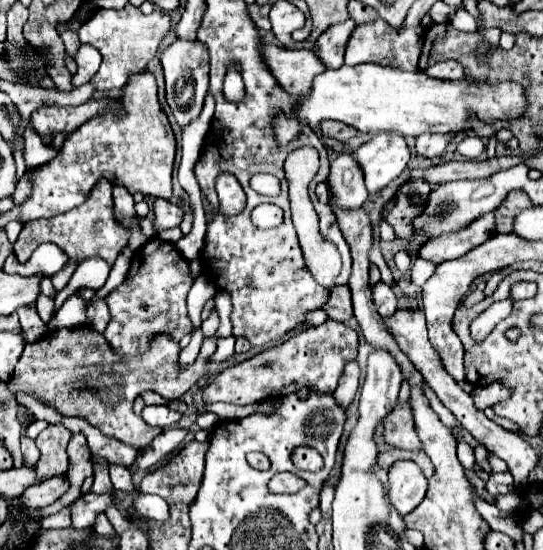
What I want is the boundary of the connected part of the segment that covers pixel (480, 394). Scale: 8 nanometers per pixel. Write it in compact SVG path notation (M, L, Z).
M491 384L491 386L479 386L471 392L475 408L477 410L485 410L487 406L493 406L495 402L501 402L503 398L507 398L507 390L503 390L503 386L499 384Z

